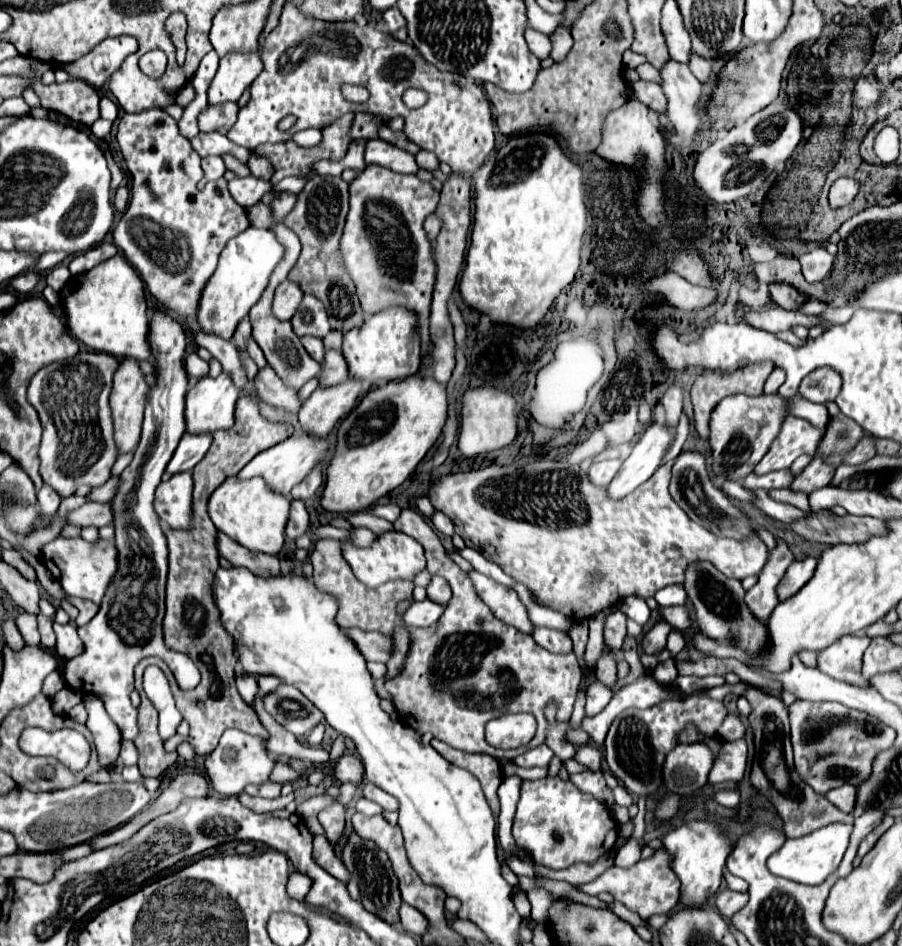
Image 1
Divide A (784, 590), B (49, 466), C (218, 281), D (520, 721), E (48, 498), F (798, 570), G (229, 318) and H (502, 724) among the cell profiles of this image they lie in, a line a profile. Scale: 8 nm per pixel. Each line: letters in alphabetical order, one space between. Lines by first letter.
A F
B
C G
D H
E

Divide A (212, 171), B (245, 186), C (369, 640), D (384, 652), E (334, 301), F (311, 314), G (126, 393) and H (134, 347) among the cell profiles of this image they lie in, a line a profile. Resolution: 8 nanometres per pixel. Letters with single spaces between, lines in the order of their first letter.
A
B
C D
E
F
G
H

